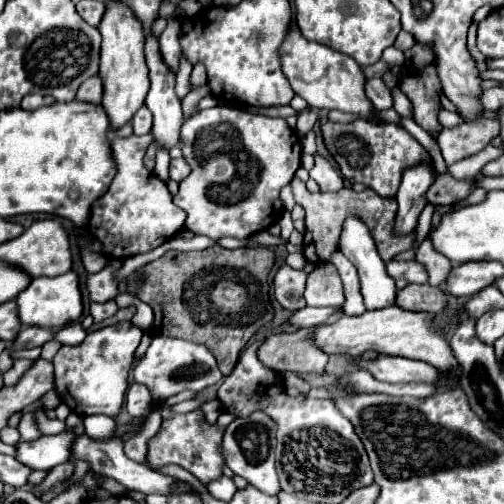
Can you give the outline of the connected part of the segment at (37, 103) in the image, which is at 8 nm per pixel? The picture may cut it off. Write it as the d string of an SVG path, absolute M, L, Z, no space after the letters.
M26 95L22 99L22 107L32 111L32 109L38 109L38 107L44 107L44 105L52 105L54 99L52 97L42 97L42 95Z

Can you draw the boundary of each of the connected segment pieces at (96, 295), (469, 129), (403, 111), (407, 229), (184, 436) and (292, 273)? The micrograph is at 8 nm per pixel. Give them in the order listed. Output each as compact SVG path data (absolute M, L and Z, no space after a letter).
M112 259L110 265L108 265L104 271L86 277L86 289L88 289L90 301L98 301L98 303L100 303L100 301L114 299L114 297L118 295L118 289L116 289L118 283L112 281L112 273L114 273L116 269L120 269L120 265L122 265L122 261Z
M496 115L494 119L480 117L474 121L462 121L456 127L444 127L436 141L442 149L446 165L452 165L454 161L460 161L464 157L482 151L498 135L500 135L500 121Z
M394 87L392 93L394 93L394 109L398 111L398 115L412 119L412 101L398 87Z
M426 165L406 169L402 185L398 189L398 215L394 221L394 235L410 235L416 225L422 209L426 207L426 191L434 179L434 173Z
M164 409L162 417L164 417L162 429L148 441L148 463L152 469L176 463L190 471L192 475L196 475L200 483L208 483L222 475L224 459L220 455L220 439L224 429L220 429L218 425L208 425L200 409L184 415L172 415L170 409Z
M282 265L278 273L274 275L274 295L276 301L286 309L286 311L300 311L306 307L304 301L304 285L306 285L306 275L304 271L296 271L288 265Z

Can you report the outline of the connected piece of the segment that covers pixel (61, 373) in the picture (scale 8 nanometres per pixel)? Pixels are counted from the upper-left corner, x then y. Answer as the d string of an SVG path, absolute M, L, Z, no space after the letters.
M130 321L116 323L94 333L76 345L62 345L54 357L54 389L62 403L78 415L108 415L116 419L124 405L124 393L128 389L130 363L134 361L134 351L142 339L142 329Z

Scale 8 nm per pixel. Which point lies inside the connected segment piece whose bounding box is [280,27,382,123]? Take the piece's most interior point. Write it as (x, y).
(328, 80)

